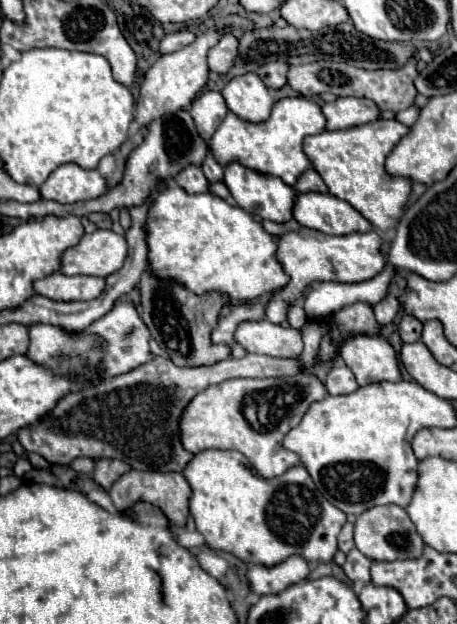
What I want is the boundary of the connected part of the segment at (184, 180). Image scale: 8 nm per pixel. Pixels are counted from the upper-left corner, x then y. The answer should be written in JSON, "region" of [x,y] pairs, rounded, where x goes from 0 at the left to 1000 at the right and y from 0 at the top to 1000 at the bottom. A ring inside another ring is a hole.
{"region":[[[407,266],[407,272],[398,272],[398,279],[389,279],[389,285],[381,285],[381,292],[420,311],[455,304],[455,292],[451,292],[451,282],[442,279],[438,266]]]}

